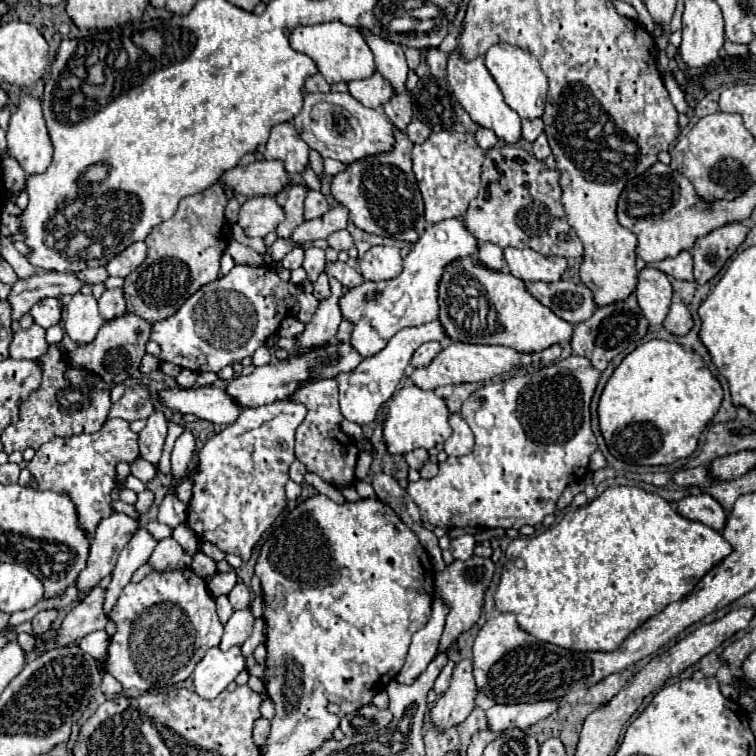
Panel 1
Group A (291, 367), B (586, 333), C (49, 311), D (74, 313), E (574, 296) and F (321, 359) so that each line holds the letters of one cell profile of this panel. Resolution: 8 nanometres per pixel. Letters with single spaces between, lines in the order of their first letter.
A F
B
C
D
E

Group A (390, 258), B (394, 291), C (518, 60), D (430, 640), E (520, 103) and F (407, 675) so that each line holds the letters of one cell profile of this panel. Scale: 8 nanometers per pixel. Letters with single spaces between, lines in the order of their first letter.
A
B
C E
D F

